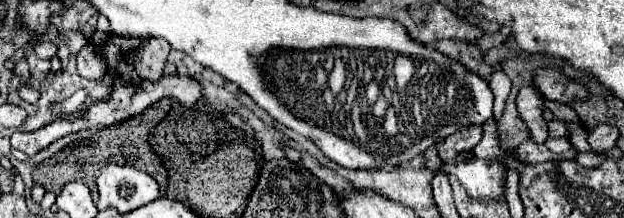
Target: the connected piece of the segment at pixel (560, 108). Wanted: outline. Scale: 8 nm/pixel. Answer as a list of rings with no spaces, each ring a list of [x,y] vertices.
[[[543,99],[543,107],[547,107],[553,115],[561,117],[561,119],[567,119],[567,121],[579,121],[575,111],[565,105],[565,103],[557,103],[557,101],[549,101],[549,99]]]

